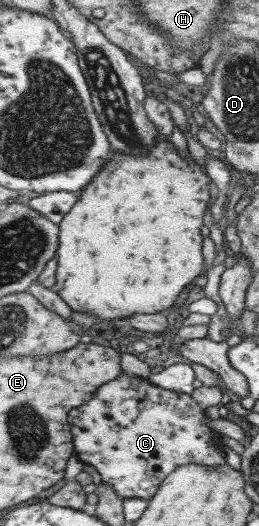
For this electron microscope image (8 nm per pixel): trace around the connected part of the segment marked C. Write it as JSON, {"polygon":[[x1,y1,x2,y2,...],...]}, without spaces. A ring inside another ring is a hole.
{"polygon":[[121,370,120,373,118,373,118,377,114,378,112,381,106,382,101,388,98,388,97,392,94,393,94,396,90,397,90,400,88,400,86,404,74,407,69,413,69,422,70,426,72,426,72,432,74,435,74,449,77,450,75,457,82,464,92,466,92,468,94,468,94,470,100,475,101,484,110,486,110,488,114,490,116,496,119,496,121,499,142,498,146,501,149,501,150,498,154,496,154,493,158,490,158,485,164,480,164,477,170,474,172,470,177,469,178,466,186,464,222,466,226,464,226,461,224,461,224,455,218,451,220,450,220,447,218,447,218,443,216,443,216,440,219,440,217,432,202,423,204,418,204,409,200,408,189,394,156,387,144,378,136,377,136,375,128,374]]}

